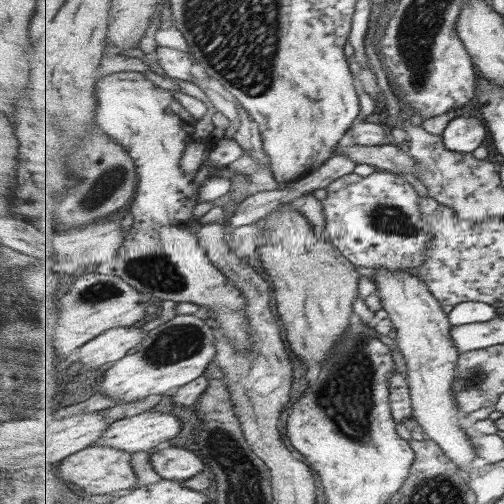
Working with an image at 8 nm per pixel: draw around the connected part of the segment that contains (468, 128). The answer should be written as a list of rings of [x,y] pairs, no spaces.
[[[453,118],[441,134],[445,146],[455,152],[475,152],[487,138],[487,128],[479,118]]]

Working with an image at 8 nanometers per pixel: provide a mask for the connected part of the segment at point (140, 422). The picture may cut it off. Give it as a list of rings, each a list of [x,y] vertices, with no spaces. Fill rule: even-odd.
[[[148,410],[137,416],[116,420],[97,444],[133,454],[150,452],[159,449],[162,442],[177,436],[181,428],[183,424],[175,413]]]

